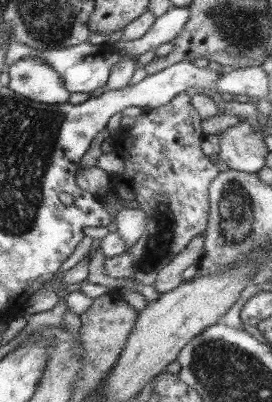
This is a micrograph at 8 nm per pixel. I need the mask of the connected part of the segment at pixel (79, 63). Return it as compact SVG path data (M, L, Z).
M83 41L70 47L51 49L50 51L37 51L34 58L42 60L48 64L48 67L52 67L60 77L62 85L70 93L89 93L98 89L98 87L103 87L107 82L112 65L120 61L121 55L116 51L112 51L109 45L94 45Z

